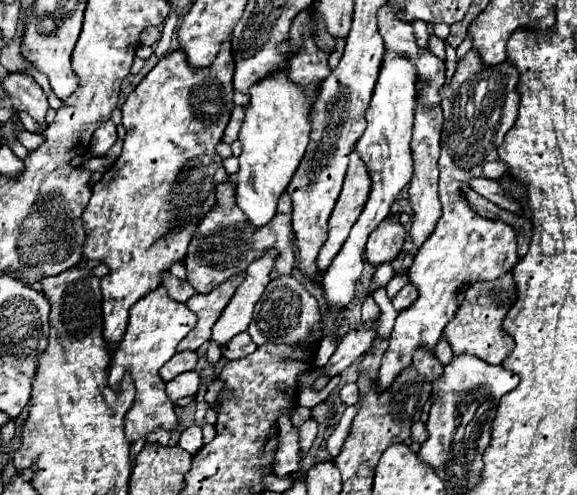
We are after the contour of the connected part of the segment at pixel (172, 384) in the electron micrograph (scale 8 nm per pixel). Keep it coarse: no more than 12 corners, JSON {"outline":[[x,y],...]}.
{"outline":[[195,370],[165,384],[167,398],[177,402],[195,396],[201,376]]}

